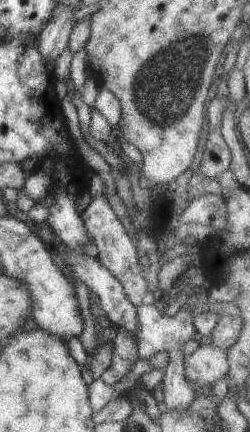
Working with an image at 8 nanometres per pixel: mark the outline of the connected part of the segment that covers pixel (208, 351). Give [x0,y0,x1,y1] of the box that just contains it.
[183,345,227,389]

